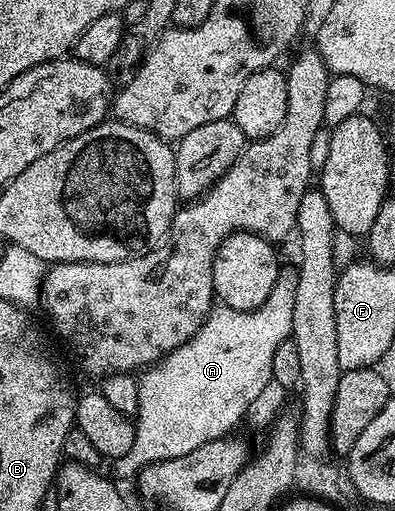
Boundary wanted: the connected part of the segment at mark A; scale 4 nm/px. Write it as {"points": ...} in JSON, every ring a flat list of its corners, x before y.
{"points":[[285,268,270,291,270,299,262,307,251,311,234,311,230,307,217,304,202,327,188,342,174,351,170,351,154,365,148,366,138,377,138,411,134,418,136,438,134,447,126,455,115,458,115,476,135,478,140,470,153,461,173,461,190,451,198,451,206,443,227,437,236,424,248,416,250,403,262,392,262,387,272,380,274,351,278,343,289,340,292,336,294,319,294,291,298,288,295,268]]}

